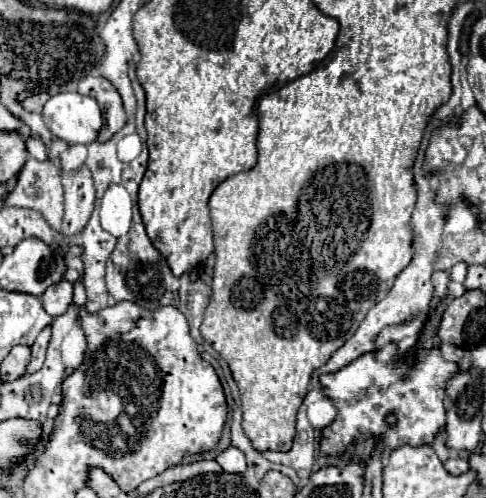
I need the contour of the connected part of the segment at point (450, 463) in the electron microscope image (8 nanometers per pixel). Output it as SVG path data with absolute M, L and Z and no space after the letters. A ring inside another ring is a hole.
M452 456L452 458L448 458L446 462L444 462L444 466L446 466L446 470L450 472L450 474L464 474L470 466L468 466L468 460L466 458L460 458L460 456Z

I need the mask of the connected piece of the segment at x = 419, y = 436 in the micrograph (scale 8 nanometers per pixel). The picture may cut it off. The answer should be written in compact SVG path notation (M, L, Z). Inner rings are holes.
M388 342L380 350L358 356L358 360L352 360L338 372L324 372L320 376L322 392L336 406L338 414L332 424L322 428L320 456L340 456L354 442L364 442L368 438L382 440L390 450L404 444L434 444L436 434L446 424L442 406L446 384L456 372L458 364L444 360L440 346L416 346L408 354L400 354L396 342ZM388 414L396 416L392 426L386 424Z

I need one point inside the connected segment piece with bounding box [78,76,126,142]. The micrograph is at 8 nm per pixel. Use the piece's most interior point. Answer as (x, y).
(106, 95)

